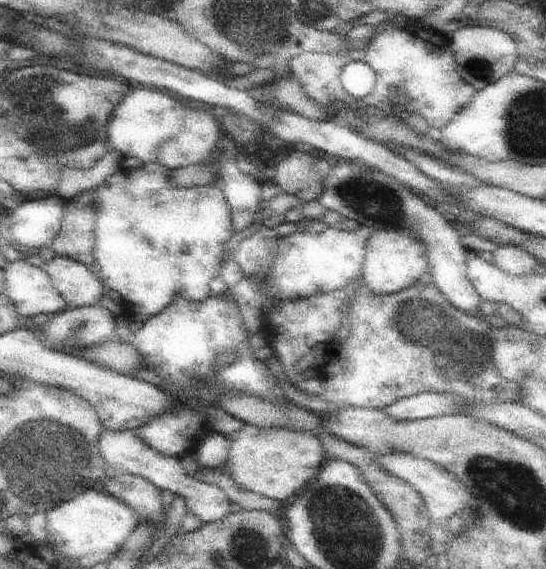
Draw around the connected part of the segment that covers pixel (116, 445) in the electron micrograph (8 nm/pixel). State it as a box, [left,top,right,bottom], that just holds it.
[99,428,237,524]

